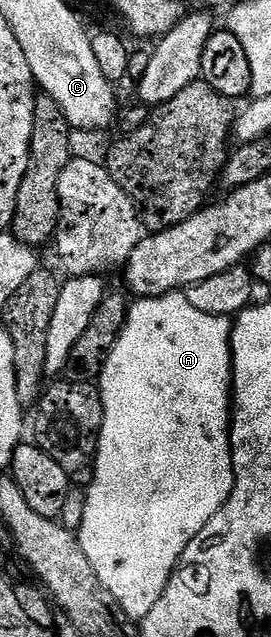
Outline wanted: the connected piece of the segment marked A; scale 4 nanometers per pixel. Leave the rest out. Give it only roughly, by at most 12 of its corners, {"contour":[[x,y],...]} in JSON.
{"contour":[[138,298],[76,533],[128,617],[234,487],[230,318]]}

